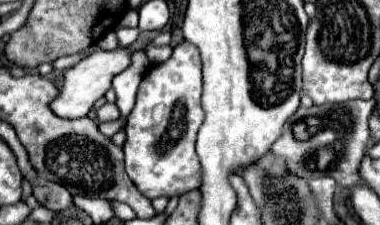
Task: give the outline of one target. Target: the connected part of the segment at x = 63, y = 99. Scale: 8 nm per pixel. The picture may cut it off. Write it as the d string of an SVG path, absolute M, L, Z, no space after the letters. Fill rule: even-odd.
M130 48L100 50L100 52L94 52L94 54L86 56L76 66L68 68L64 72L64 82L62 82L60 94L52 102L52 112L56 116L60 116L60 118L82 118L82 116L86 116L90 112L90 108L94 106L94 102L98 98L102 98L110 90L112 78L116 74L124 72L130 66L130 56L132 56L132 50Z

